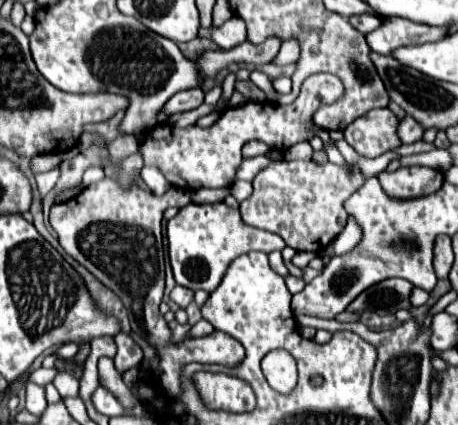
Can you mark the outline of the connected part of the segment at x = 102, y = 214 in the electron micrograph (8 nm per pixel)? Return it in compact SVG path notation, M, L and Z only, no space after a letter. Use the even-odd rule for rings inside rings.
M106 175L102 181L84 187L74 199L52 205L50 211L50 225L56 231L64 251L122 299L130 313L132 333L146 339L156 349L156 381L172 399L178 399L182 393L184 365L218 363L224 367L238 367L244 361L244 347L240 341L220 331L188 341L174 341L172 331L158 309L164 295L164 255L160 233L162 215L168 207L184 207L190 203L190 195L190 191L180 187L170 187L164 195L154 195L140 185L122 187L118 179Z

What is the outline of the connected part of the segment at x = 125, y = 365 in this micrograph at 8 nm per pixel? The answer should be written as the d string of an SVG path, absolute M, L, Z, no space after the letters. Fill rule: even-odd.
M120 333L114 339L116 339L116 345L118 345L118 353L114 357L116 371L124 373L130 367L140 365L140 361L142 361L142 349L136 345L136 341L128 333Z

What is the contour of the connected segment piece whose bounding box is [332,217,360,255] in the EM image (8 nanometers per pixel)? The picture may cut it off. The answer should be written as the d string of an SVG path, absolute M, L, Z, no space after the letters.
M350 217L348 219L348 225L344 227L344 231L332 241L332 251L334 251L334 255L344 255L358 241L360 241L360 227L356 227L356 223L352 223L352 217Z

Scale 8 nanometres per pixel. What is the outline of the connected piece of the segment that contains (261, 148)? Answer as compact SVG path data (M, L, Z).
M248 141L244 147L244 157L254 157L254 155L264 155L270 147L262 141Z

